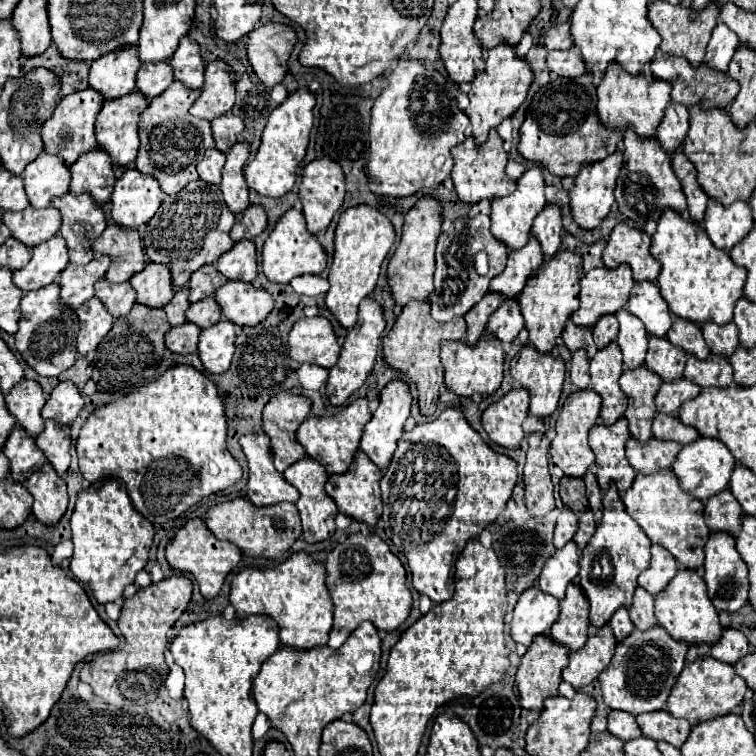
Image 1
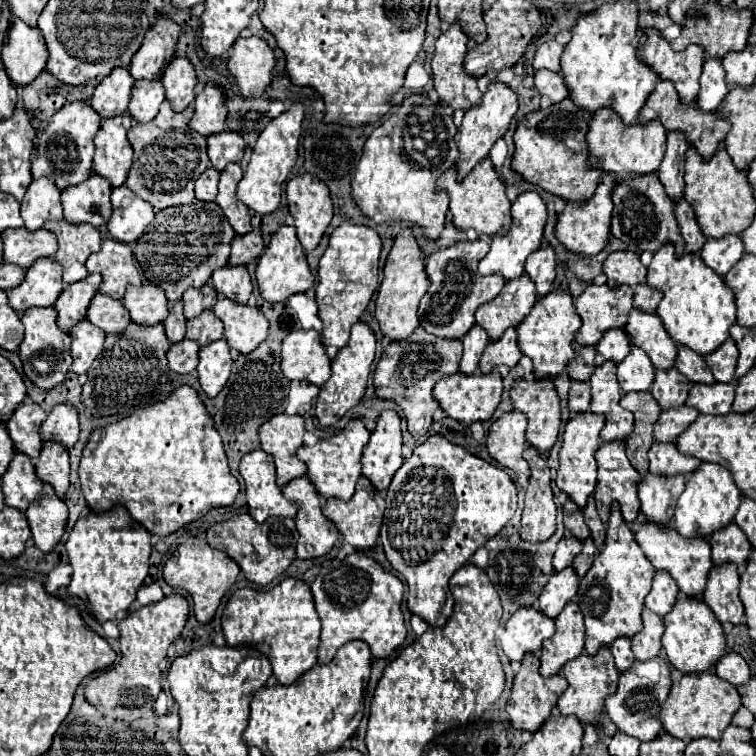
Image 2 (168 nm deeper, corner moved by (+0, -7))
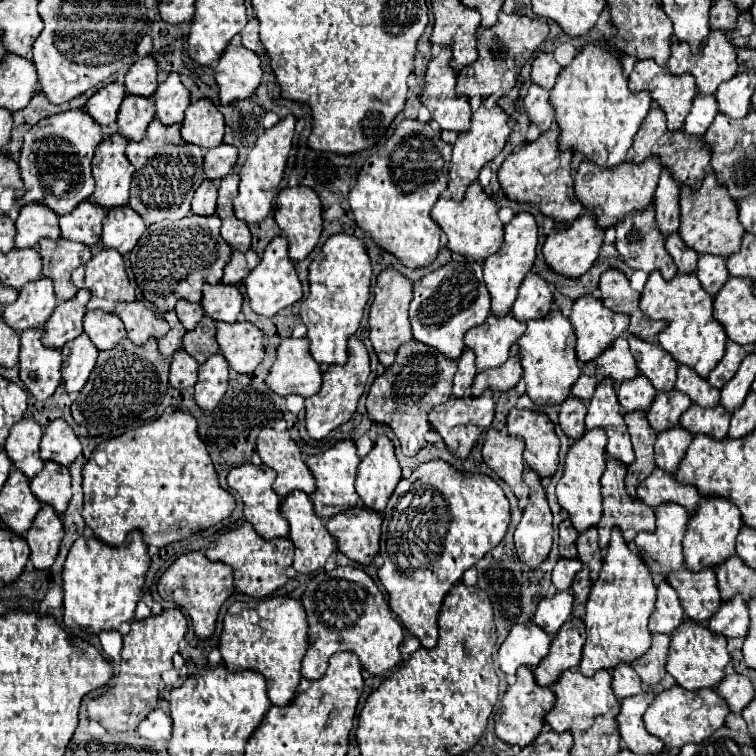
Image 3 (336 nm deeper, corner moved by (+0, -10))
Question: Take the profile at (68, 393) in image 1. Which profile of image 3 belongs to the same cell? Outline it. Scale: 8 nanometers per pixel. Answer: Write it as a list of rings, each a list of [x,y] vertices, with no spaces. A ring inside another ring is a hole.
[[[61,418],[53,420],[41,438],[41,458],[69,466],[81,454],[81,442],[69,424]]]

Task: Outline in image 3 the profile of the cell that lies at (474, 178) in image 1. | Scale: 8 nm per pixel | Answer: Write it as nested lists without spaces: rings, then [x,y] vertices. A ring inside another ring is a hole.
[[[473,182],[463,200],[455,202],[455,200],[447,200],[447,198],[439,198],[431,210],[431,218],[439,224],[439,228],[445,232],[447,236],[447,250],[463,254],[467,258],[473,260],[485,260],[491,254],[495,254],[501,244],[503,244],[503,224],[497,216],[497,204],[491,196],[487,196],[479,182]]]

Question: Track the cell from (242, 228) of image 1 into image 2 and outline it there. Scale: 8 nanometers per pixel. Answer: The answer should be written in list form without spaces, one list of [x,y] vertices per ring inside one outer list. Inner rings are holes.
[[[249,231],[247,235],[235,235],[231,241],[231,257],[229,265],[247,265],[249,261],[257,259],[263,251],[263,237],[261,231]]]

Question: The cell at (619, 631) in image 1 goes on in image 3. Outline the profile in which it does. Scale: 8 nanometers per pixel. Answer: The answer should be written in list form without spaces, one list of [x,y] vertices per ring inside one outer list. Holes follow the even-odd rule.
[[[619,664],[619,668],[613,668],[611,676],[613,676],[611,688],[617,700],[625,700],[629,696],[637,696],[643,692],[643,682],[639,680],[631,664]]]

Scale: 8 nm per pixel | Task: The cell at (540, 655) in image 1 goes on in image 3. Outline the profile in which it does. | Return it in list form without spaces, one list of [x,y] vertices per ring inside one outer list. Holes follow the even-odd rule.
[[[519,668],[517,682],[507,688],[507,692],[501,700],[501,708],[495,716],[497,738],[509,746],[521,746],[521,748],[533,744],[535,738],[539,736],[539,732],[543,730],[543,724],[545,724],[543,714],[547,714],[547,710],[551,710],[551,704],[553,704],[553,692],[549,688],[535,684],[533,672],[529,668]]]

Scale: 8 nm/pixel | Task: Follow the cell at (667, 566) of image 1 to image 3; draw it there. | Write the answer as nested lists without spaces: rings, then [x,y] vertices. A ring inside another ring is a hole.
[[[661,582],[657,586],[657,602],[655,602],[655,612],[651,614],[649,620],[649,630],[669,636],[685,620],[683,616],[685,610],[679,604],[677,592],[667,582]]]

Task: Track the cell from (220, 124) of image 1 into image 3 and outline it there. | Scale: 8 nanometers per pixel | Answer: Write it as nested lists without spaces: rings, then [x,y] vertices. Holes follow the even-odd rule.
[[[221,144],[213,150],[207,150],[205,154],[205,164],[203,164],[203,172],[207,180],[221,180],[225,178],[233,164],[237,160],[237,148],[229,146],[229,144]]]

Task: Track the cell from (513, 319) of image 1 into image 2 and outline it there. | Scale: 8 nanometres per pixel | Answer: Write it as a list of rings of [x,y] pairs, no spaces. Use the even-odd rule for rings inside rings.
[[[509,327],[497,341],[487,343],[479,361],[479,369],[481,373],[489,373],[497,365],[513,367],[519,359],[521,359],[521,351],[517,345],[517,331],[515,327]]]

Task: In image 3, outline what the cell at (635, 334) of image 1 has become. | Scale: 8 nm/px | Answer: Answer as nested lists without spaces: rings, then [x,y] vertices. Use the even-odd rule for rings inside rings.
[[[637,376],[631,384],[621,384],[619,386],[619,404],[623,408],[623,412],[647,412],[651,408],[651,402],[655,400],[657,392],[655,388],[651,388],[651,384],[647,384],[647,380],[643,380],[641,376]]]

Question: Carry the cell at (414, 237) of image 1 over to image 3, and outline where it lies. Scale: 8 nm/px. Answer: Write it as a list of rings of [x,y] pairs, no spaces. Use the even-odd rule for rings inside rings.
[[[383,270],[377,276],[373,294],[375,294],[375,298],[373,298],[373,304],[369,308],[369,340],[373,344],[373,350],[375,350],[377,358],[379,358],[379,362],[385,368],[389,368],[393,364],[393,360],[395,360],[397,350],[413,338],[411,336],[409,316],[407,316],[409,302],[411,302],[411,296],[413,296],[413,286],[399,272],[395,272],[395,270]]]

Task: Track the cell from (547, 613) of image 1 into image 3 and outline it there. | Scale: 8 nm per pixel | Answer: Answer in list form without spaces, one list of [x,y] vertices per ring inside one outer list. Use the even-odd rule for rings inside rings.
[[[517,624],[511,628],[509,636],[497,652],[499,668],[509,676],[515,674],[519,666],[535,668],[549,652],[551,638],[535,624]]]

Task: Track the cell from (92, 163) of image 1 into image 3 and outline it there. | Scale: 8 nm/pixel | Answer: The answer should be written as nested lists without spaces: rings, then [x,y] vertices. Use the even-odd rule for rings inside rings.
[[[91,202],[79,204],[79,208],[75,208],[75,212],[59,218],[61,238],[75,240],[75,242],[81,242],[81,244],[93,248],[99,242],[101,222],[103,222],[105,214],[107,214],[105,208],[99,208]]]

